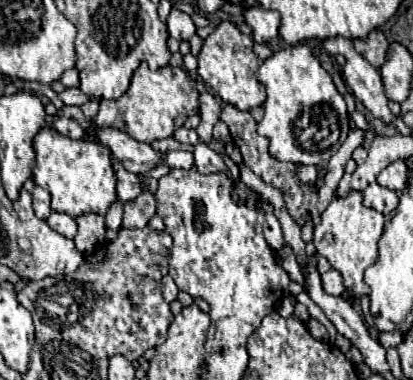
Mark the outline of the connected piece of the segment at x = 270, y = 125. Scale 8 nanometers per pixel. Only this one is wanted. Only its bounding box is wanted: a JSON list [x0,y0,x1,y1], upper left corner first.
[256,43,348,165]

